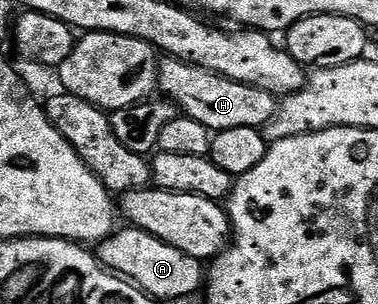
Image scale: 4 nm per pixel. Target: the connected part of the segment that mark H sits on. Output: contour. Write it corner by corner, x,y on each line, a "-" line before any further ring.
168,56
159,60
157,90
184,115
201,122
211,132
237,127
256,127
260,122
272,121
276,117
279,107
276,95
264,88
227,80
207,68
187,64
175,57

